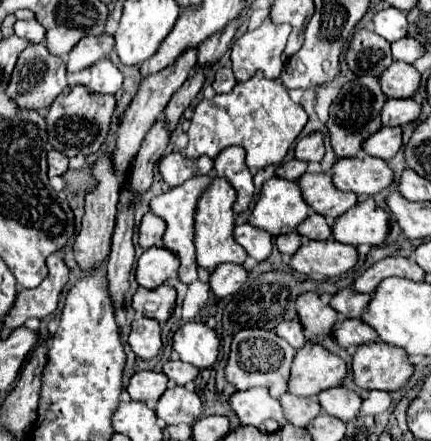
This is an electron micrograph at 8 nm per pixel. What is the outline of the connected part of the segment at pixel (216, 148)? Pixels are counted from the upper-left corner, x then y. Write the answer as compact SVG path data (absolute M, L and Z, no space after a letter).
M260 70L242 84L236 84L228 94L216 94L212 100L202 100L194 108L190 120L190 142L186 146L188 158L210 156L216 158L228 146L242 146L246 150L246 164L252 170L278 166L288 154L292 142L306 126L306 112L292 102L288 90L274 80L268 80Z

